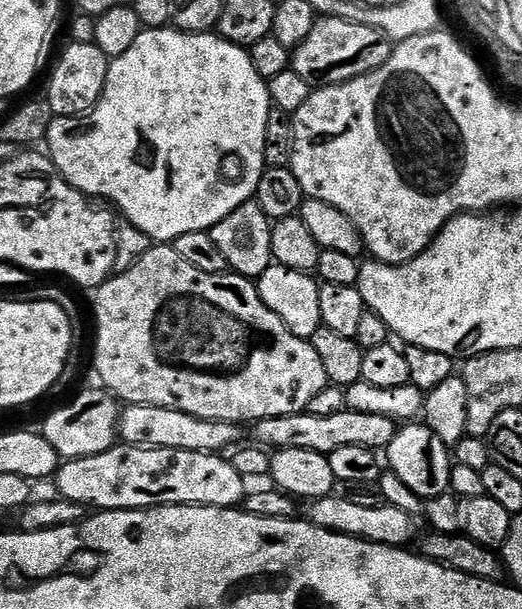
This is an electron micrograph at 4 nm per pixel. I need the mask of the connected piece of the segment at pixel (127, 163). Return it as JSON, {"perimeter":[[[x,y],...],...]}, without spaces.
{"perimeter":[[[174,27],[144,29],[137,35],[133,47],[129,47],[129,51],[125,51],[125,55],[110,58],[105,79],[105,91],[95,104],[95,108],[78,119],[56,117],[52,121],[45,138],[45,146],[47,145],[48,149],[46,152],[59,173],[74,189],[91,199],[104,197],[105,200],[112,201],[116,205],[114,208],[120,214],[123,212],[122,216],[126,221],[133,227],[145,231],[145,235],[149,235],[152,242],[173,243],[181,235],[208,232],[217,223],[221,223],[221,219],[225,219],[225,215],[237,211],[237,207],[241,207],[241,203],[254,198],[257,183],[261,183],[261,175],[267,165],[265,127],[269,123],[271,108],[273,106],[267,90],[267,81],[261,75],[257,75],[257,67],[253,67],[251,54],[244,46],[226,41],[215,31],[185,33]]]}

